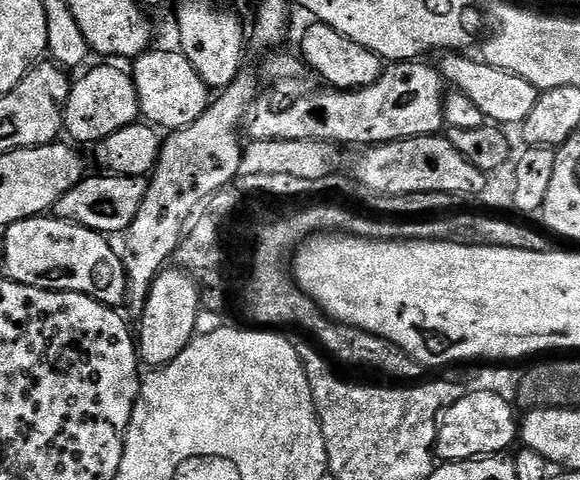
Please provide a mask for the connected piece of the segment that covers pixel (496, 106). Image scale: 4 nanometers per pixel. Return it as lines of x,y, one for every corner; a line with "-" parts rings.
450,51
443,56
446,58
442,62
437,62
436,68
442,74
447,86
468,95
468,99
472,99
472,103
476,103
476,107
484,111
487,122
503,126
506,123
522,124
526,121
532,112
532,107
536,107
540,90
532,83
528,83
528,79
520,79
520,75
492,67
481,59
473,61
466,56
470,55

